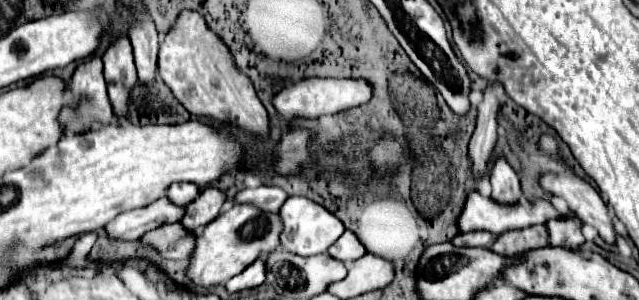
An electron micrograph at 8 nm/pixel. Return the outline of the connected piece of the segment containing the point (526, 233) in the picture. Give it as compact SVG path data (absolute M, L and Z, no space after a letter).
M531 226L525 230L513 230L509 234L497 236L491 250L499 256L511 258L515 254L523 254L525 250L543 248L543 246L547 246L547 228L545 226Z

